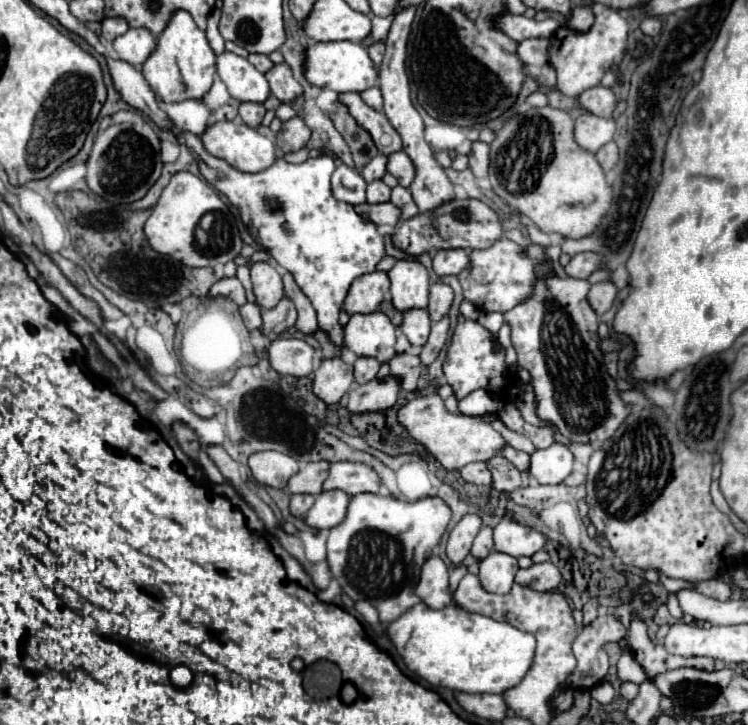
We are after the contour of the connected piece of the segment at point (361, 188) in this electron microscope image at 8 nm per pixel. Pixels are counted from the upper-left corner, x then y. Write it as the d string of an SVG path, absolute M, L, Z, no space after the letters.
M339 165L333 171L331 187L333 187L333 195L339 201L345 201L349 205L365 203L365 187L367 187L367 183L359 175L359 171L355 171L355 169L347 167L347 165Z

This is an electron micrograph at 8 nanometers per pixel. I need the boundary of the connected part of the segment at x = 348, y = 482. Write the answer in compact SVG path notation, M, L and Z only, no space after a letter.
M333 463L329 469L329 477L325 479L323 491L345 491L349 497L357 493L377 493L379 491L379 477L373 469L363 463Z

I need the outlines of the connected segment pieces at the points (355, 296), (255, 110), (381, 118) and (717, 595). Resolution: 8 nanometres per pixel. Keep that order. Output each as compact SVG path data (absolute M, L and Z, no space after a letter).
M373 271L373 273L361 275L353 281L353 285L343 301L343 311L347 315L375 313L379 309L379 303L383 301L383 295L387 289L389 289L387 273Z
M241 103L239 105L239 117L243 119L245 125L257 129L263 121L265 115L265 107L261 103Z
M341 93L341 103L349 109L349 113L353 113L353 119L373 137L379 153L389 155L401 151L401 137L397 135L385 113L365 105L359 93Z
M707 579L707 581L701 581L697 583L695 587L699 593L711 597L711 599L717 599L717 601L727 601L731 597L731 587L723 581L717 581L717 579Z

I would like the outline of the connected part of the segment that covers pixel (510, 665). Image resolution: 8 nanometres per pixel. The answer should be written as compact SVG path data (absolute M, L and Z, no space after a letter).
M419 603L413 609L405 611L397 621L389 623L387 635L395 645L397 653L401 655L403 663L417 677L425 679L433 687L445 687L463 693L503 693L515 687L529 671L533 651L535 651L535 637L531 633L523 633L511 627L509 623L499 623L493 621L491 617L465 611L455 603L437 611L429 609L425 603Z

